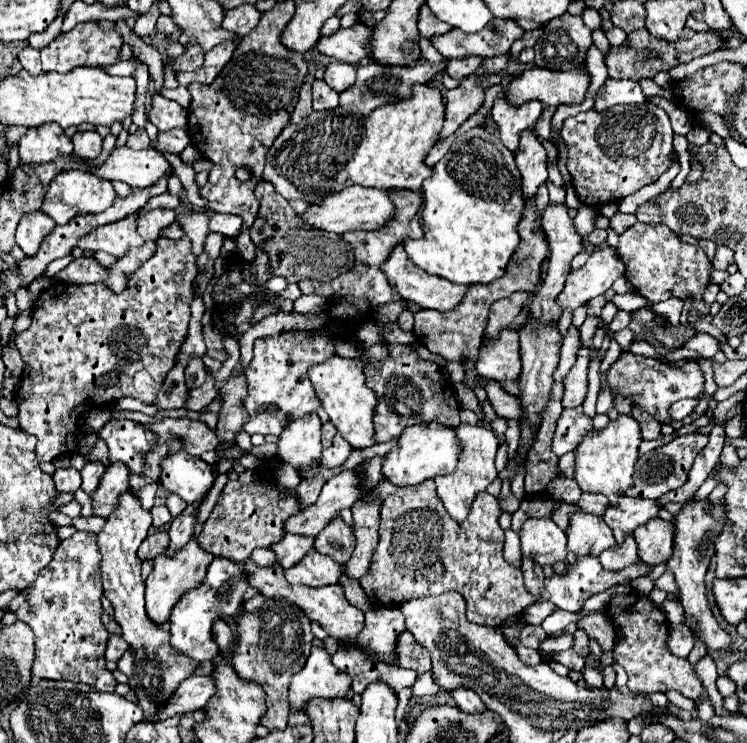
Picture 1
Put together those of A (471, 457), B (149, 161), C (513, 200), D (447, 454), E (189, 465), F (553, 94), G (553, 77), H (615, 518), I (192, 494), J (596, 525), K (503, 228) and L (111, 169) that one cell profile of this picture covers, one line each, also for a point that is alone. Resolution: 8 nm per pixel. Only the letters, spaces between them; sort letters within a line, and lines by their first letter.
A
B L
C K
D
E I
F G
H
J

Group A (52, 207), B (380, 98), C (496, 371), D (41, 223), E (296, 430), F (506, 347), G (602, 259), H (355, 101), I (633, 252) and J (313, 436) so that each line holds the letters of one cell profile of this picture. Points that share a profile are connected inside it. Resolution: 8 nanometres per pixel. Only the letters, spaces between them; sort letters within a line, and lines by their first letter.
A
B H
C F
D
E J
G
I

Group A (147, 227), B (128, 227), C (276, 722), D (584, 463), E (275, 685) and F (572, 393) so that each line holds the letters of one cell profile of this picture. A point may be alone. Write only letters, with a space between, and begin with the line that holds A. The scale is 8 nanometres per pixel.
A
B
C E
D
F

